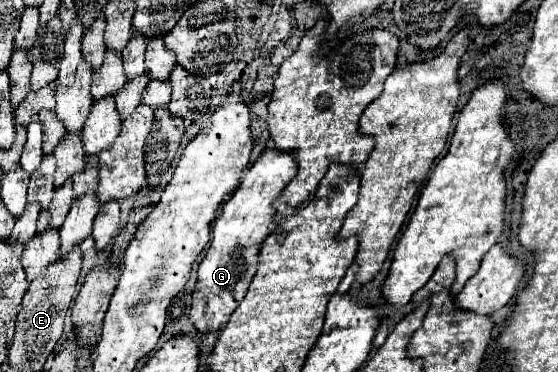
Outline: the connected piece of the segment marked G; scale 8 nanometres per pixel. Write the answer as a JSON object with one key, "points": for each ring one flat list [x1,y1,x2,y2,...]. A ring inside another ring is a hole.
{"points":[[266,147,250,165,234,195,224,203,212,229,212,241,198,265,198,281,192,293,190,321,198,331,218,331,228,323,234,309,242,303,248,285,256,273,258,255,264,239,272,233,276,209,272,203,282,195,296,175,296,151,278,151]]}

